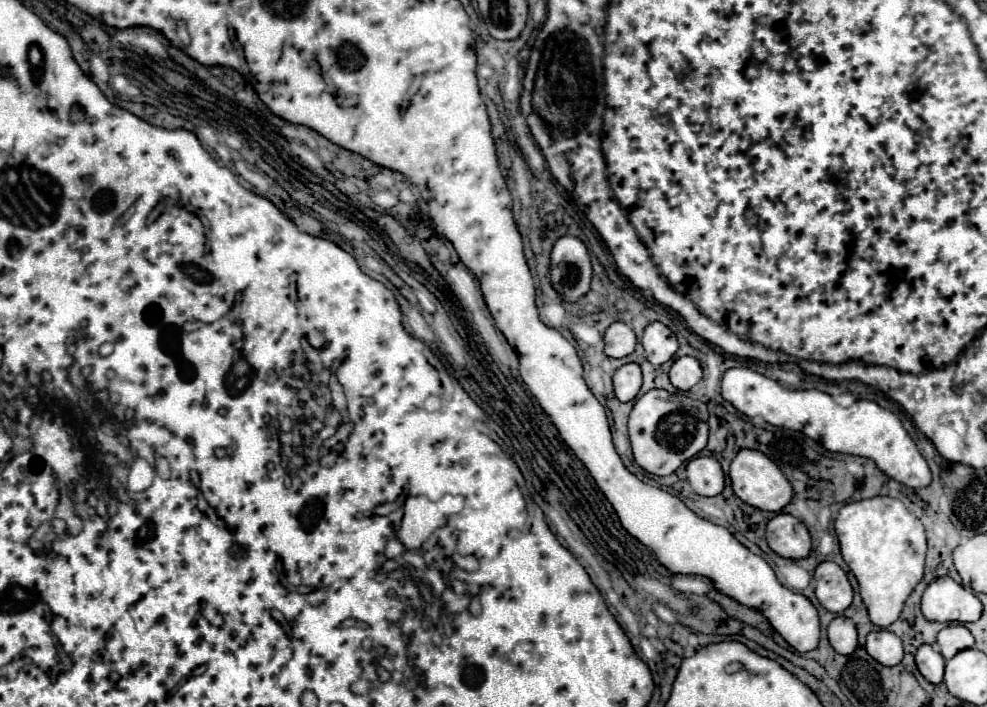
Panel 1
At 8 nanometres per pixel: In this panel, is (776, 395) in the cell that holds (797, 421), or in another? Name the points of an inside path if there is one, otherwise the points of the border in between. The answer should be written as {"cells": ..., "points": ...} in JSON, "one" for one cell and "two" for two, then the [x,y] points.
{"cells":"one","points":[[792,406]]}

